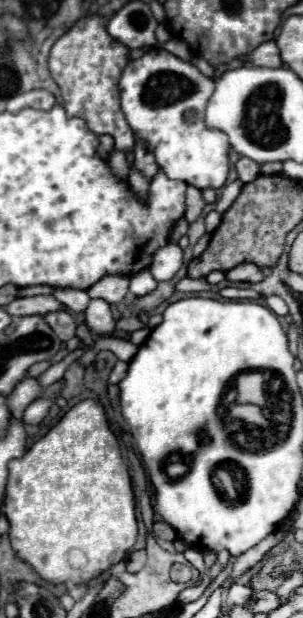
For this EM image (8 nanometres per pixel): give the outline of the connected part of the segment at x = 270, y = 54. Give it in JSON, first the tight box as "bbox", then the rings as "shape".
{"bbox":[252,42,282,68],"shape":[[[266,42],[266,44],[260,44],[254,52],[252,52],[252,64],[254,66],[268,66],[268,68],[272,68],[272,66],[276,66],[276,68],[280,68],[282,66],[282,58],[278,60],[278,56],[280,56],[280,50],[278,50],[278,46],[276,46],[276,42]]]}

